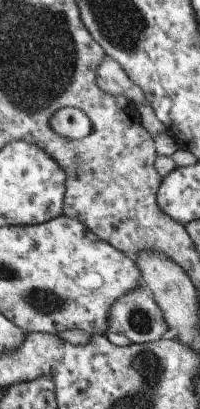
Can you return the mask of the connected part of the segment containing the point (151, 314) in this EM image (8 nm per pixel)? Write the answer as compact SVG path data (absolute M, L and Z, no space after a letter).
M145 284L115 301L109 322L109 331L127 336L133 344L159 341L168 331L164 310Z

